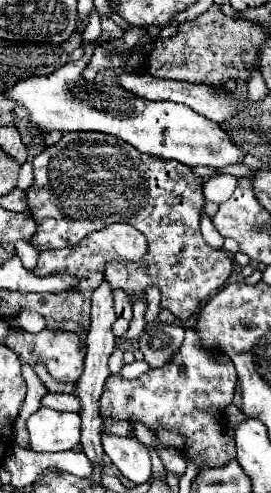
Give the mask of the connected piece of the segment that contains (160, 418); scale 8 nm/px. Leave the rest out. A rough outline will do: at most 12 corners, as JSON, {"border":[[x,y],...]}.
{"border":[[187,329],[169,365],[109,375],[101,417],[199,469],[235,459],[229,357]]}

